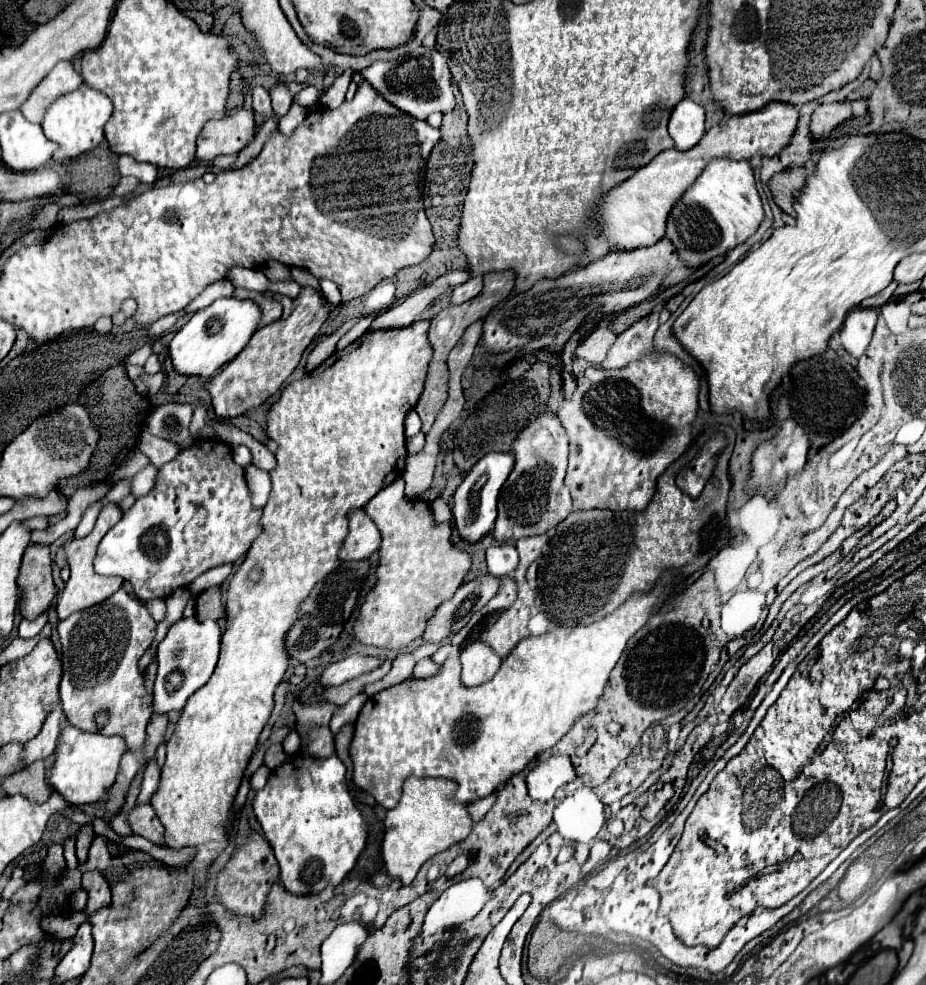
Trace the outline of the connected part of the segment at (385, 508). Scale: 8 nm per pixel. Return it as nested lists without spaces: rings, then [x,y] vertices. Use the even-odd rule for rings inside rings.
[[[397,478],[393,484],[389,484],[385,490],[381,490],[373,500],[369,500],[363,510],[367,516],[375,522],[383,536],[383,544],[379,548],[379,566],[375,568],[375,584],[365,596],[357,622],[355,622],[355,640],[359,640],[365,646],[385,648],[385,650],[401,650],[423,636],[427,620],[435,614],[437,606],[445,600],[449,600],[457,588],[463,584],[465,574],[471,568],[471,554],[455,548],[451,544],[451,530],[449,524],[435,524],[431,504],[415,498],[409,500],[403,492],[403,480]]]

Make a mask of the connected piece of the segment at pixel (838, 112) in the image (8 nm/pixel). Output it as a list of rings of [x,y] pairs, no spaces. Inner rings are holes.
[[[835,102],[835,104],[821,104],[811,118],[811,134],[813,138],[827,138],[833,128],[843,124],[853,116],[849,102]]]

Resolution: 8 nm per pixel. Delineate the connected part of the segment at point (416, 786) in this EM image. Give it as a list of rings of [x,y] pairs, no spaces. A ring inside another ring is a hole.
[[[411,776],[405,780],[399,804],[389,810],[383,820],[385,836],[381,842],[381,858],[391,878],[401,880],[403,884],[411,884],[423,862],[465,840],[465,836],[471,832],[471,818],[467,808],[451,800],[455,786],[457,784],[447,778]]]

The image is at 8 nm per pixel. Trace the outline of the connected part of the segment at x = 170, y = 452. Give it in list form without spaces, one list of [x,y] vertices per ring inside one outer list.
[[[143,434],[139,438],[137,448],[145,456],[149,456],[149,460],[153,462],[153,466],[157,466],[157,468],[161,468],[163,464],[171,462],[177,456],[177,452],[179,452],[179,446],[177,444],[167,442],[167,440],[161,440],[161,438],[155,438],[155,436],[149,436],[149,434]]]

